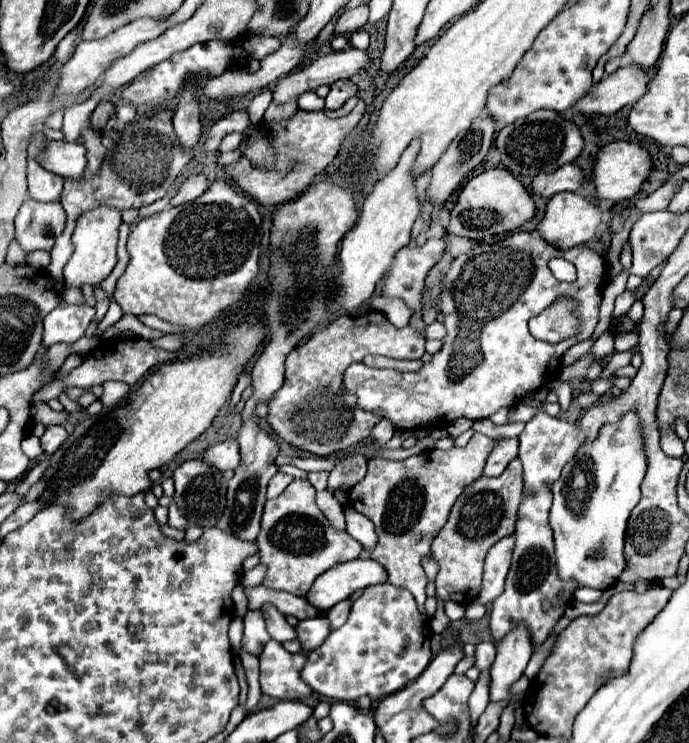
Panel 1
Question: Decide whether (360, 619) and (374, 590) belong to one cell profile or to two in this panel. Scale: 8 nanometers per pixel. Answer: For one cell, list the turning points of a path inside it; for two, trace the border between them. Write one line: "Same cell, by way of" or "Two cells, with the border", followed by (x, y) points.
Same cell, by way of (373, 604)

